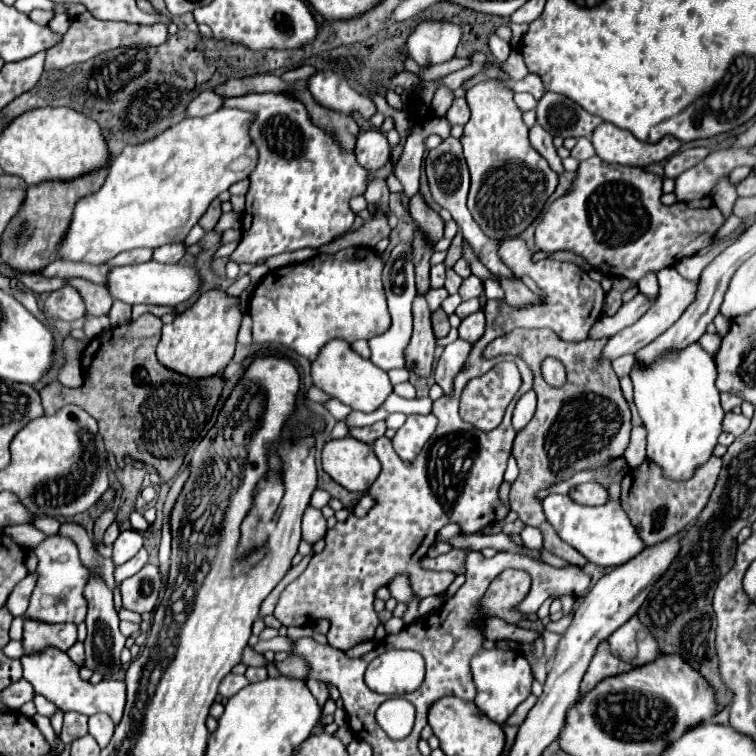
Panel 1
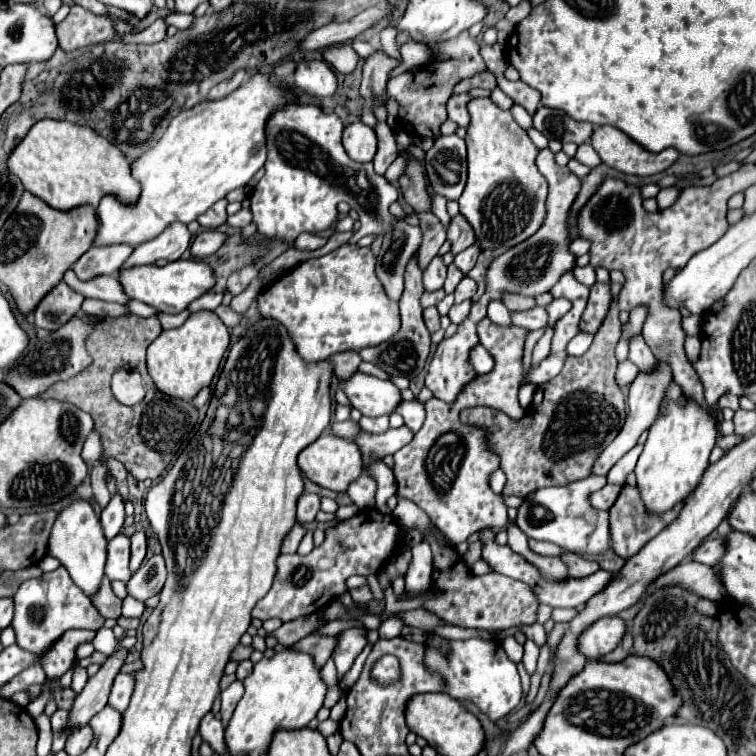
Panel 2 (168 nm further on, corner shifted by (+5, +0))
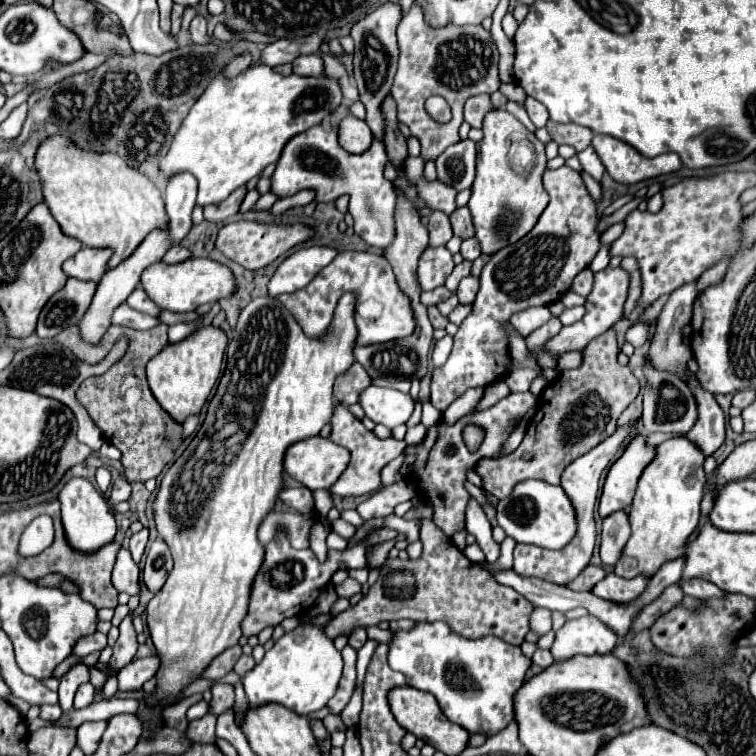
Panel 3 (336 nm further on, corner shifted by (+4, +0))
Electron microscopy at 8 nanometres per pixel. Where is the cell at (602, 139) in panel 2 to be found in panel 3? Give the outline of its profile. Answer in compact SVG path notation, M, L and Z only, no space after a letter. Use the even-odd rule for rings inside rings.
M594 135L592 147L604 163L608 175L618 183L638 183L644 179L678 171L682 165L676 153L664 153L654 159L648 159L628 143L610 135Z

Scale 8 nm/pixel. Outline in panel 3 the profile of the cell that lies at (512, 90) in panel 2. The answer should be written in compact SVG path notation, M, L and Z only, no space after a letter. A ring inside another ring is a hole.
M526 97L524 109L526 109L530 121L532 121L536 127L544 127L544 125L546 125L546 121L548 121L548 111L544 109L544 105L540 105L540 101L536 101L536 99L532 99L532 97Z

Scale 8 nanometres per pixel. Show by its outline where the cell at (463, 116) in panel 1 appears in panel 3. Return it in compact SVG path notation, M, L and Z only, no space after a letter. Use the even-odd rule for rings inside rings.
M476 95L470 97L464 105L464 121L470 123L470 127L480 129L482 127L482 119L484 115L492 109L490 105L490 95Z

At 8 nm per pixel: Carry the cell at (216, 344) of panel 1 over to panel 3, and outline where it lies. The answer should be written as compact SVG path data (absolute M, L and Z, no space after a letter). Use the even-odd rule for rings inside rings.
M206 325L188 335L178 343L168 343L152 361L146 365L148 385L156 397L156 401L176 419L184 421L192 413L200 413L204 407L214 383L220 375L222 357L228 345L228 337L220 327Z

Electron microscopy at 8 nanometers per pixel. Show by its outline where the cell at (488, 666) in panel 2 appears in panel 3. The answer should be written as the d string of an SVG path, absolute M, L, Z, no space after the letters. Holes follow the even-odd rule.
M436 621L436 623L418 623L416 629L412 631L396 631L394 641L390 643L388 663L394 671L406 675L410 687L414 685L420 691L430 691L438 699L440 709L450 721L466 727L472 735L478 731L494 735L514 719L514 693L524 683L526 669L530 667L532 661L522 655L520 647L508 645L498 637L466 639L452 633L450 627L444 625L442 621Z

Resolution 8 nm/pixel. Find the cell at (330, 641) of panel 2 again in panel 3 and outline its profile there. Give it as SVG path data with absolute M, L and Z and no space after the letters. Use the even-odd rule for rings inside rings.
M420 519L420 541L424 553L418 561L384 561L378 581L368 589L368 595L354 607L336 615L324 631L328 637L350 635L356 627L378 625L380 621L412 619L412 621L444 621L448 627L468 639L496 635L510 645L522 645L528 633L528 621L534 605L520 597L512 587L500 585L488 571L472 563L452 543L442 529L430 519Z

